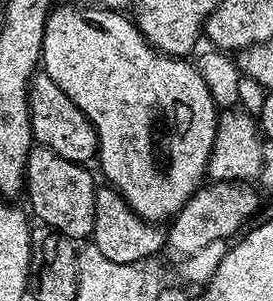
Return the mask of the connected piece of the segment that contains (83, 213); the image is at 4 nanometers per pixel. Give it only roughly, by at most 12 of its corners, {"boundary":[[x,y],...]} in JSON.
{"boundary":[[35,145],[25,197],[43,226],[94,233],[96,181],[80,162]]}

